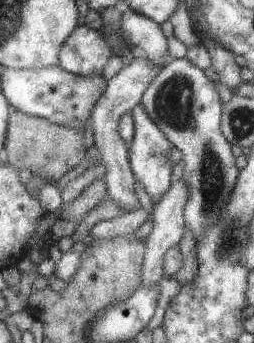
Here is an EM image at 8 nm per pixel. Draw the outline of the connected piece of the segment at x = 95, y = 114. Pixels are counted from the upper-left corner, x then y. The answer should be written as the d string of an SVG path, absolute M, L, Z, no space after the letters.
M134 58L131 63L124 65L120 70L108 81L104 87L100 97L96 99L92 109L90 109L90 127L93 133L93 146L100 153L100 164L104 165L104 185L106 185L105 195L110 199L120 211L130 213L140 208L138 197L134 193L134 181L131 169L129 168L127 147L120 139L117 132L118 119L132 109L136 103L139 103L140 96L152 78L160 71L158 67L152 67L148 61L144 59Z

